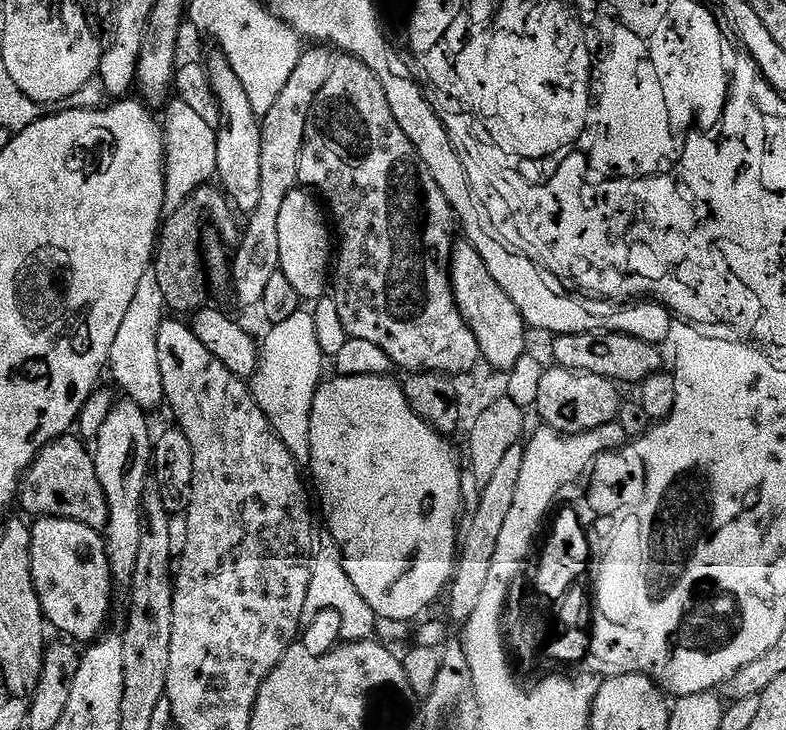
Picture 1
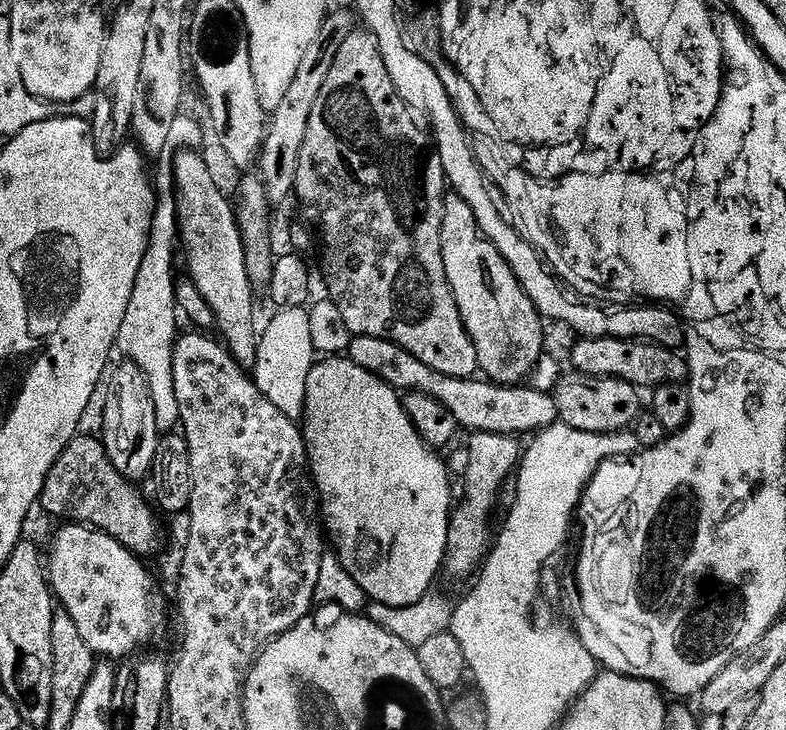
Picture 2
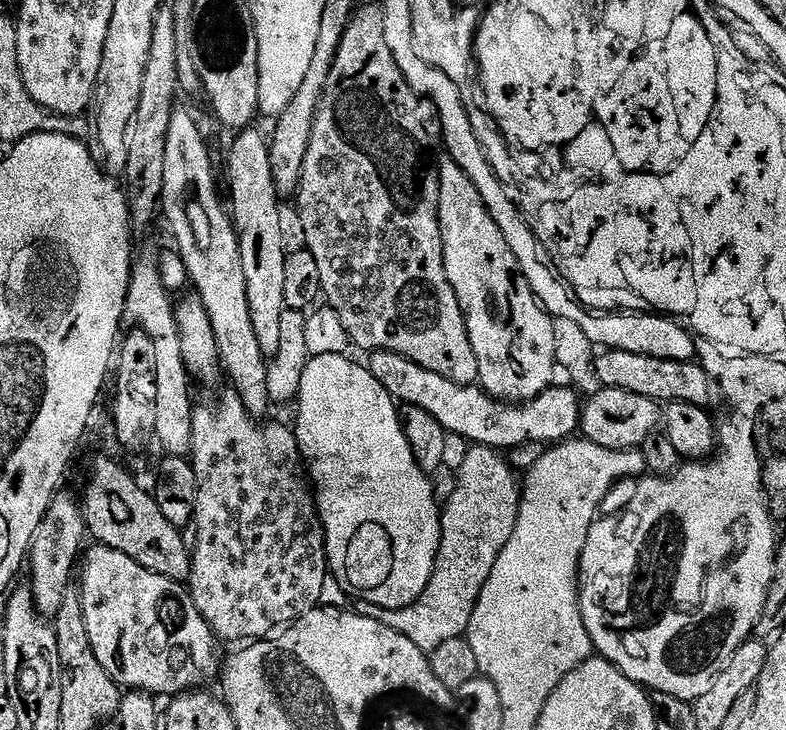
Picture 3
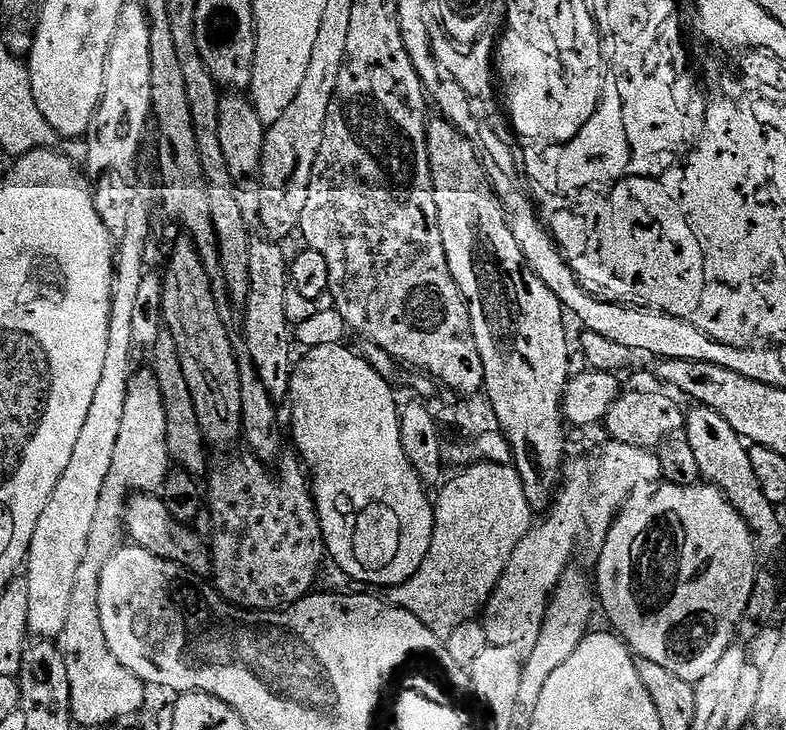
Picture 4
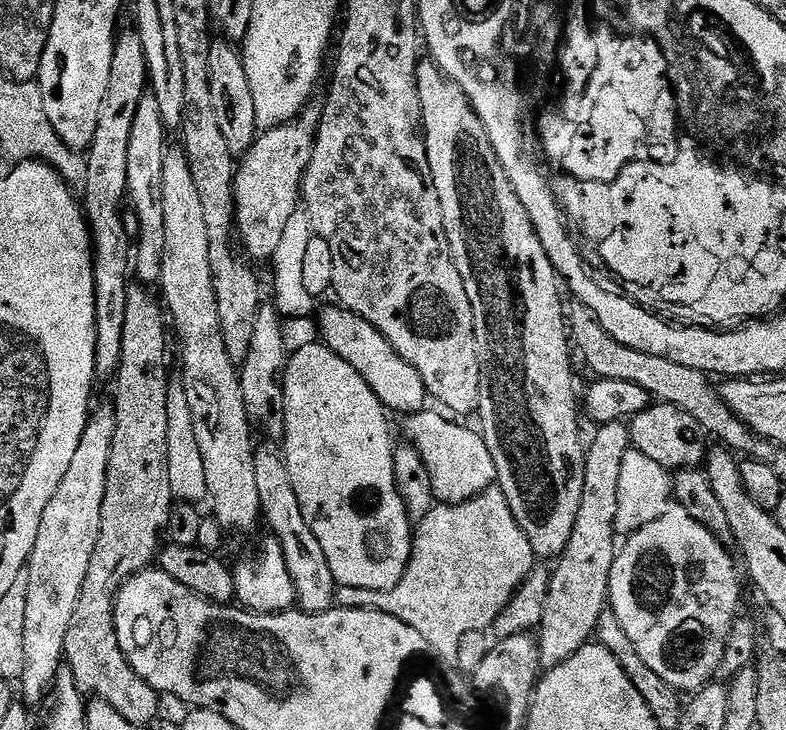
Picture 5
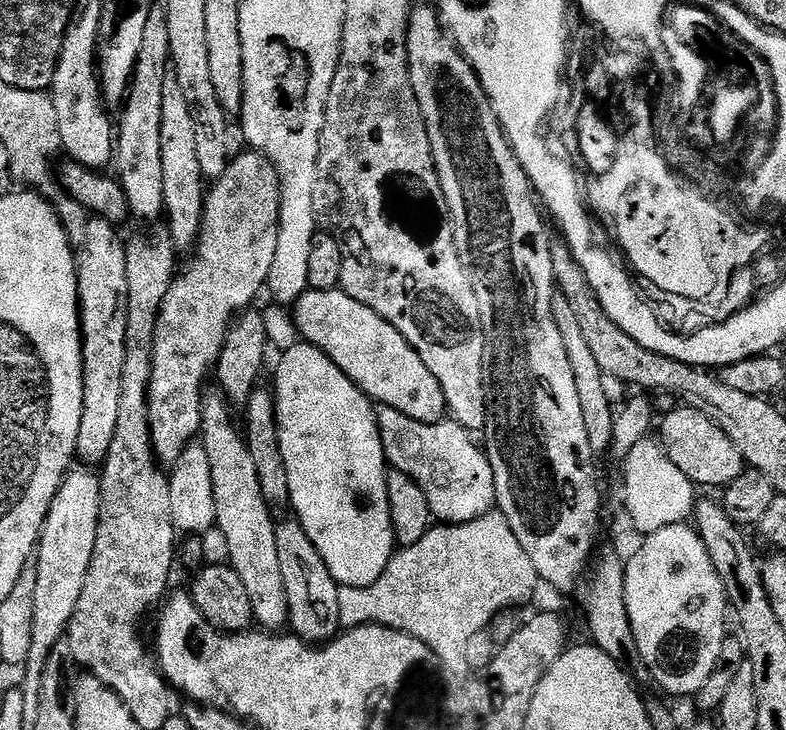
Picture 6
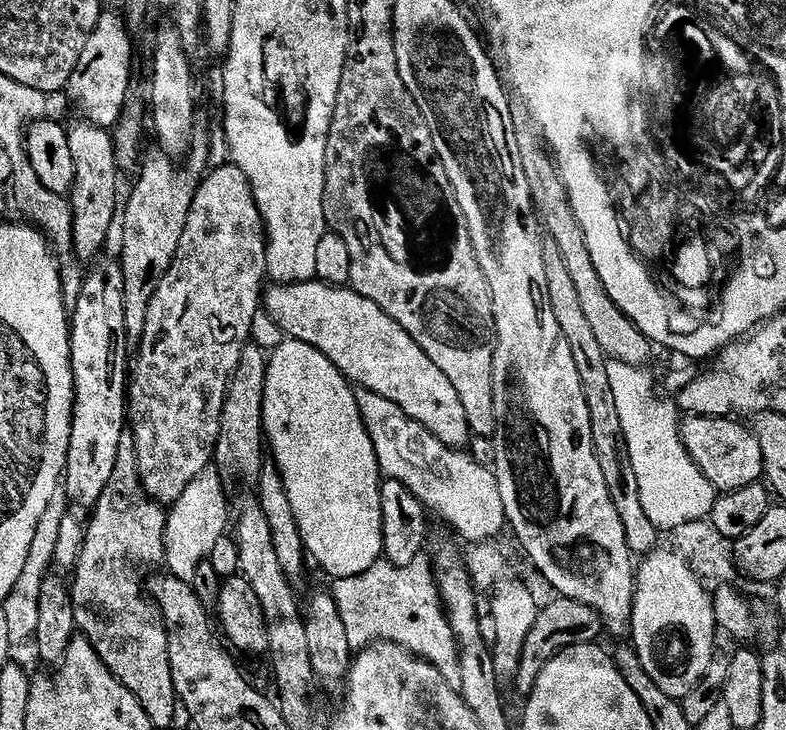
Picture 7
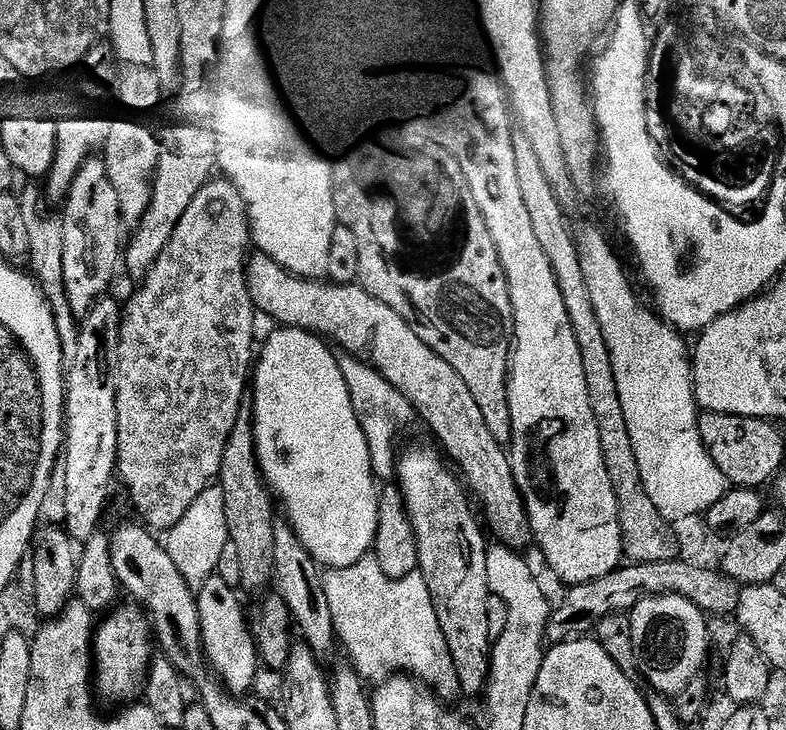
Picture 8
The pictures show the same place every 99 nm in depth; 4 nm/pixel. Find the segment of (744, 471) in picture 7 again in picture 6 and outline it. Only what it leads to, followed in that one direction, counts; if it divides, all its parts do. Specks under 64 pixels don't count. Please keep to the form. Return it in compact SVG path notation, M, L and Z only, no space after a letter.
M676 406L673 412L665 414L661 424L659 421L658 432L659 428L658 439L664 447L665 456L697 486L705 484L708 488L720 490L746 471L744 456L738 446L734 446L726 430L722 430L704 412L687 406Z

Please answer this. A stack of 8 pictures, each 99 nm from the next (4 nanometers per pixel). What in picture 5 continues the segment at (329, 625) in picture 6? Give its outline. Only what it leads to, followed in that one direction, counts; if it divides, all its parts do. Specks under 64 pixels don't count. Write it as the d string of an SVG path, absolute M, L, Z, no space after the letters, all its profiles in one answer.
M257 447L254 475L258 481L260 511L266 517L266 522L268 520L272 526L271 535L282 546L290 578L294 578L299 607L305 612L324 612L333 607L337 599L338 576L334 566L326 558L326 550L322 550L322 542L318 542L314 530L302 514L298 494L294 494L294 482L290 480L288 473L287 461L277 449L275 452L272 448Z

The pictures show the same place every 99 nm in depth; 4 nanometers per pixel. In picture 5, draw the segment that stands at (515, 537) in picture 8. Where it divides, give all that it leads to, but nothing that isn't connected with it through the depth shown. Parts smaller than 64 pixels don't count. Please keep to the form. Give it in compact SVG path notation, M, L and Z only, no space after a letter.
M340 306L335 307L326 309L320 318L318 317L318 332L323 343L363 374L385 408L393 413L404 412L403 414L421 411L425 407L426 389L418 369L403 360L391 342L381 336L380 331L363 315Z

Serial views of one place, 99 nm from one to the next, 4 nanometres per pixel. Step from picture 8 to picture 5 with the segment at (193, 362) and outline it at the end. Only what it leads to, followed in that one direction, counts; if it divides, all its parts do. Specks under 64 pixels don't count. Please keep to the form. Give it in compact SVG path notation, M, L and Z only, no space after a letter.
M304 114L291 124L279 124L276 128L261 131L239 161L236 169L238 236L253 261L271 261L278 250L278 242L282 242L286 234L286 222L290 222L298 210L304 172L312 160L317 127L317 121Z

